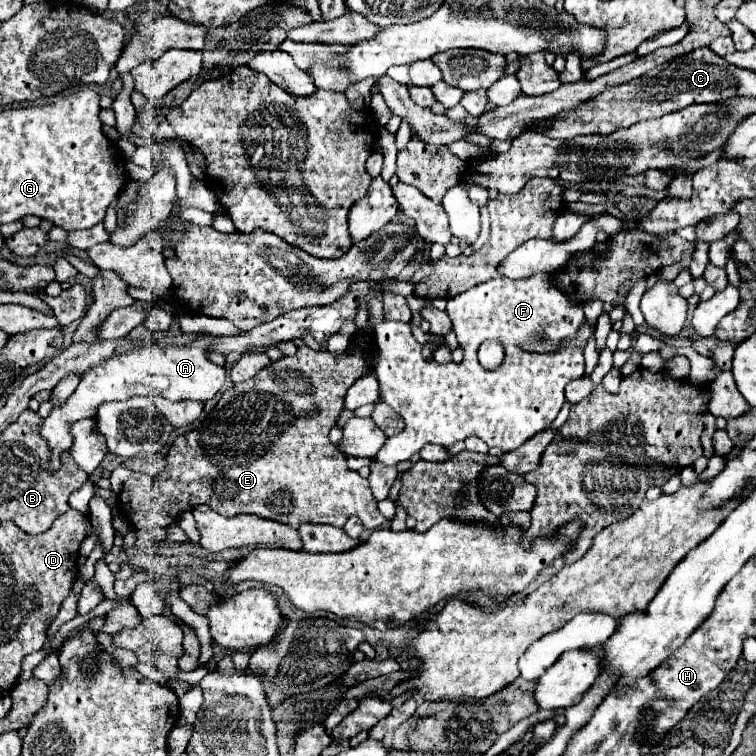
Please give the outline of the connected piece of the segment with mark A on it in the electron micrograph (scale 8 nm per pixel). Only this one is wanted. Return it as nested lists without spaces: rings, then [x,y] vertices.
[[[141,324],[134,328],[127,338],[135,339],[135,344],[141,344],[125,354],[115,354],[101,362],[99,366],[87,370],[81,376],[81,382],[77,390],[65,400],[61,406],[53,406],[51,414],[41,424],[41,436],[45,438],[51,456],[49,456],[49,472],[57,472],[61,468],[61,456],[71,452],[73,436],[71,436],[71,424],[83,418],[95,418],[97,408],[103,402],[115,402],[115,400],[129,400],[133,396],[163,396],[173,402],[181,400],[211,400],[225,384],[225,368],[213,364],[209,360],[209,348],[213,346],[211,336],[199,336],[199,340],[179,346],[179,344],[167,344],[159,346],[153,342],[153,333]]]

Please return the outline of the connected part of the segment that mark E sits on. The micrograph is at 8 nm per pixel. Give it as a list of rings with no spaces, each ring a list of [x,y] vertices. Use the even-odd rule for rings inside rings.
[[[361,336],[359,342],[353,342],[341,358],[301,346],[295,356],[285,356],[251,380],[229,388],[199,428],[177,436],[167,452],[167,468],[163,472],[155,474],[153,478],[143,472],[133,472],[123,484],[117,506],[121,516],[137,532],[135,548],[145,550],[149,546],[167,542],[169,526],[179,522],[183,512],[193,510],[199,504],[207,504],[223,516],[255,514],[293,528],[299,528],[305,522],[343,528],[349,516],[359,516],[367,530],[381,528],[387,518],[377,508],[369,480],[361,478],[359,472],[349,470],[347,456],[343,456],[329,442],[329,430],[337,424],[343,412],[347,390],[357,378],[369,372],[371,360],[365,354],[369,346],[371,336]]]

